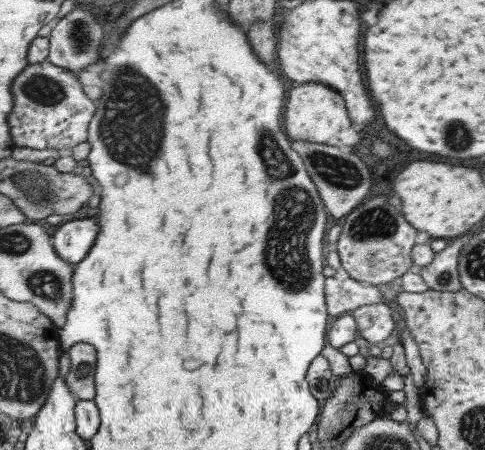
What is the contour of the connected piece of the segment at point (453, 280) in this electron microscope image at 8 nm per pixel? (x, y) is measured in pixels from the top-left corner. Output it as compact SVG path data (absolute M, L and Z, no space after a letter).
M468 234L458 236L453 244L434 253L433 259L420 267L419 274L429 290L455 292L462 288L458 280L457 260L460 247L467 240Z

